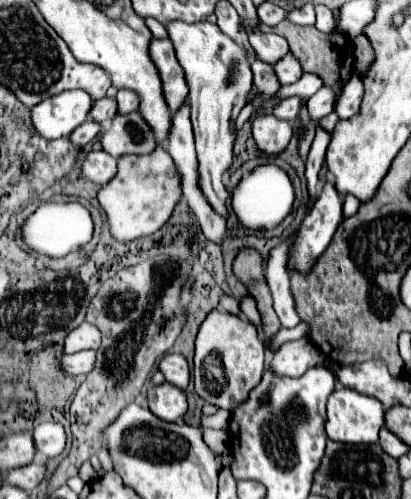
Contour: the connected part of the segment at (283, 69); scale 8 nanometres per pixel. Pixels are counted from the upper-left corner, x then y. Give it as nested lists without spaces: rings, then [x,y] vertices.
[[[286,54],[284,58],[280,58],[280,62],[274,64],[274,72],[276,72],[276,78],[280,84],[294,84],[304,74],[300,62],[296,62],[296,58],[292,58],[292,54]]]

